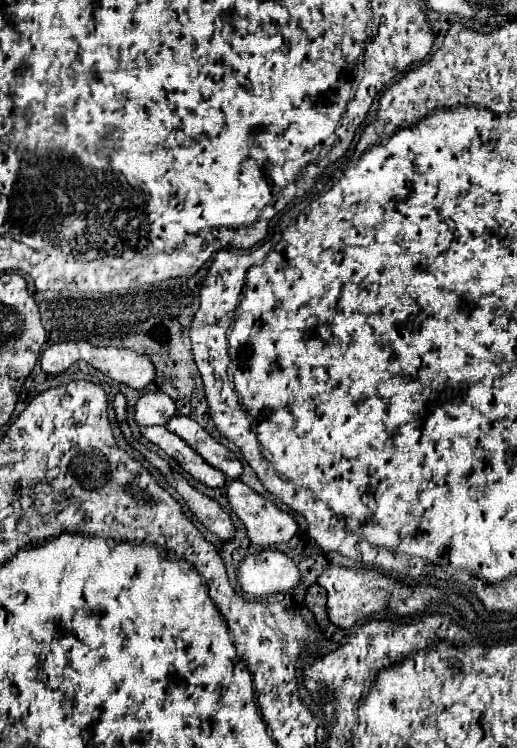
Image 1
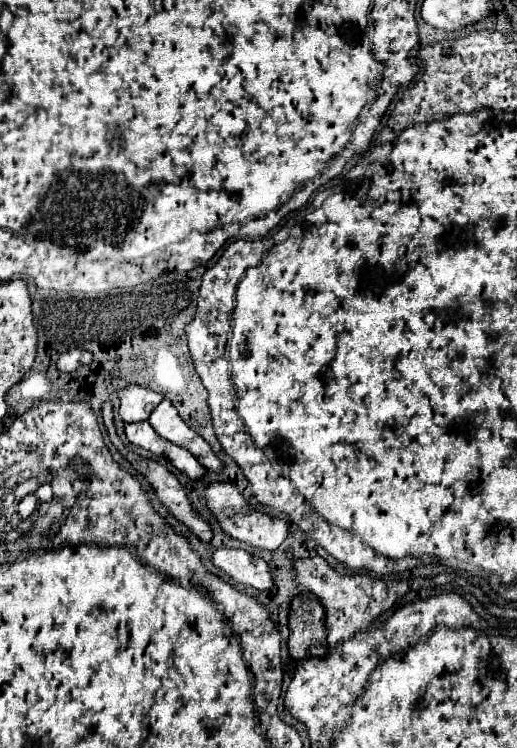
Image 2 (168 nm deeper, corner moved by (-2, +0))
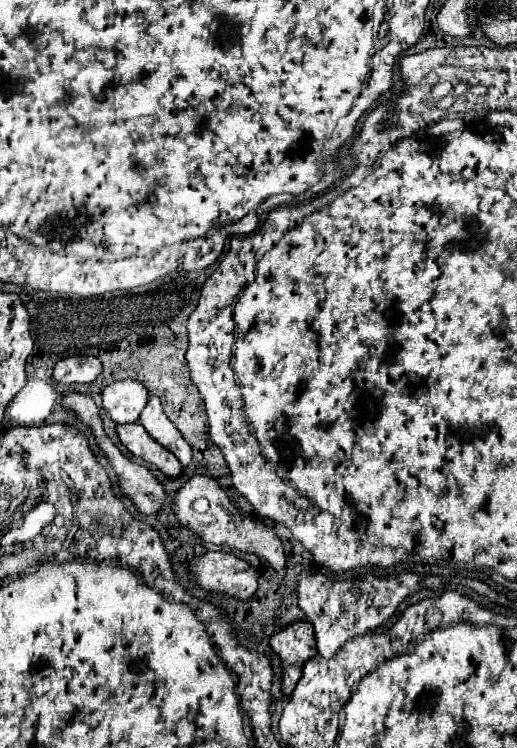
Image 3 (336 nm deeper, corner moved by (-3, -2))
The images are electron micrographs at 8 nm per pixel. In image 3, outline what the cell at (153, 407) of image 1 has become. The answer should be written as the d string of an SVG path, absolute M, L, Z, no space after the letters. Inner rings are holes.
M119 380L103 390L103 408L115 424L139 422L139 412L143 412L147 400L147 388L137 380Z

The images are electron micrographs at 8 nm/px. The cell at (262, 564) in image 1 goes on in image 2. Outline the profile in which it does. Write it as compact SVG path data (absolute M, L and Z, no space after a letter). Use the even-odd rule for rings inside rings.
M218 548L212 554L212 564L220 568L226 576L234 578L238 584L252 586L260 592L270 590L272 576L270 568L262 558L256 558L238 548Z

